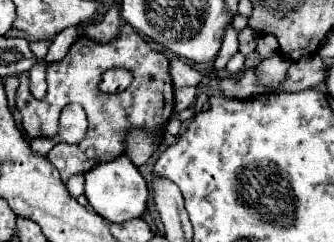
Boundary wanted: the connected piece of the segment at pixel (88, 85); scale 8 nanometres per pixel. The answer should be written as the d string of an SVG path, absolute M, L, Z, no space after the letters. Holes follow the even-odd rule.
M123 24L121 28L121 36L109 44L97 44L85 36L81 36L69 50L69 54L65 56L65 60L51 64L47 68L47 96L43 100L35 100L33 94L29 92L29 76L27 72L21 74L21 84L19 88L23 88L23 94L17 94L17 110L23 118L23 130L27 134L27 138L37 138L37 136L55 136L59 130L59 116L61 110L71 104L71 102L79 102L87 114L87 134L79 144L67 144L67 142L59 142L49 154L47 158L51 160L51 164L59 170L61 180L67 182L73 174L85 174L87 170L91 170L93 166L101 164L101 162L111 162L113 158L121 156L125 150L125 136L129 128L145 128L145 130L163 130L171 112L173 112L173 82L169 76L169 60L165 54L157 52L143 36L139 36L129 24ZM109 68L127 68L133 72L133 82L131 86L121 92L121 94L103 94L99 90L99 80L101 74Z

